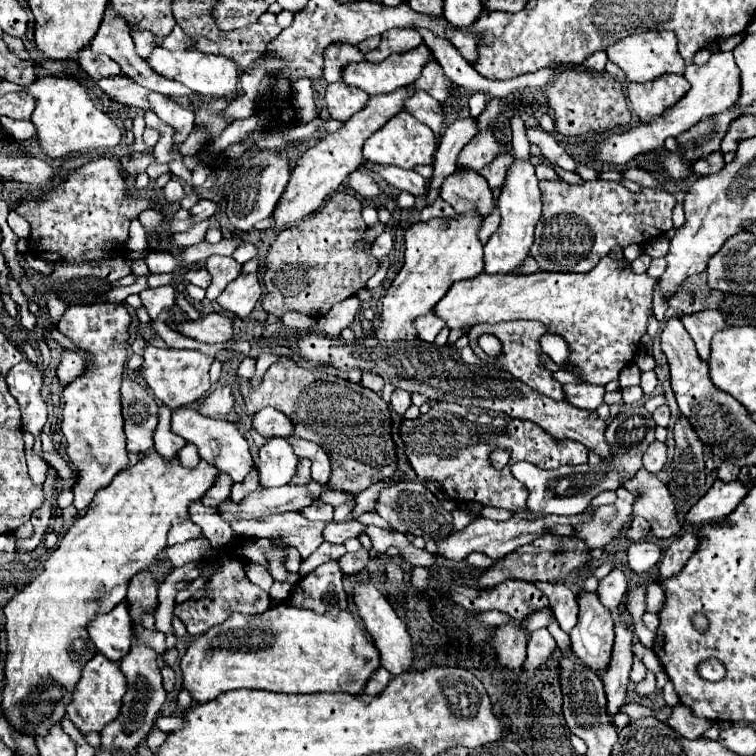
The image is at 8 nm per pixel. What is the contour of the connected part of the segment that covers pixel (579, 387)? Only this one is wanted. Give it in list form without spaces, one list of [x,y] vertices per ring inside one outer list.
[[[569,383],[563,385],[563,393],[565,393],[565,401],[571,403],[573,407],[595,411],[603,403],[605,387],[591,385],[591,383],[577,383],[577,385]]]

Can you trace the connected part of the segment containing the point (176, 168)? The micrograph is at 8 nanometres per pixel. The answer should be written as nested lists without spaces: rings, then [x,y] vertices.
[[[174,160],[171,161],[169,164],[170,171],[172,174],[180,177],[183,181],[188,183],[189,185],[192,184],[192,172],[187,169],[186,166],[184,166],[184,163],[182,160]]]

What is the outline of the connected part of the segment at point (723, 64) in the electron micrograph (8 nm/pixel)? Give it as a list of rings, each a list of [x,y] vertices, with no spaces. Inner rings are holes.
[[[720,49],[712,53],[709,61],[705,63],[705,67],[689,65],[685,69],[685,79],[691,83],[691,89],[663,117],[655,117],[655,121],[651,121],[651,125],[641,123],[637,127],[631,127],[625,133],[613,133],[607,141],[599,143],[597,145],[597,153],[595,153],[599,163],[627,165],[639,153],[661,149],[667,137],[677,137],[679,133],[691,129],[691,125],[699,123],[701,119],[711,117],[715,113],[721,113],[723,109],[733,107],[735,101],[739,99],[739,93],[741,93],[741,73],[739,73],[739,67],[735,65],[733,53],[727,53],[727,51]]]

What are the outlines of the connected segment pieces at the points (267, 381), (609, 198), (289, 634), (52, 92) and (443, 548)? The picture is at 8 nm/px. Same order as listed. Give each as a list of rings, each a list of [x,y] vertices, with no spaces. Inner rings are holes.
[[[277,359],[265,373],[263,383],[257,389],[249,387],[249,381],[239,379],[241,393],[245,397],[247,413],[255,415],[263,407],[275,407],[277,411],[291,417],[295,425],[295,435],[307,441],[313,441],[317,445],[323,445],[325,453],[331,459],[331,477],[329,483],[333,489],[345,491],[345,493],[361,493],[369,485],[389,479],[397,471],[397,447],[391,437],[391,411],[387,411],[387,403],[373,393],[371,389],[363,385],[355,385],[351,381],[327,375],[323,369],[305,369],[295,365],[291,359]]]
[[[539,181],[543,215],[535,227],[535,241],[531,245],[531,257],[539,263],[543,271],[565,271],[565,273],[587,273],[603,257],[607,257],[617,245],[621,249],[637,243],[649,243],[655,237],[673,229],[671,213],[675,207],[675,197],[665,189],[641,189],[639,193],[627,191],[617,181],[585,181],[583,185],[569,185],[565,181]]]
[[[279,603],[261,615],[239,615],[235,613],[223,625],[211,627],[207,633],[197,637],[185,655],[181,657],[183,687],[193,695],[195,703],[207,703],[217,699],[221,693],[233,689],[263,689],[277,693],[351,693],[361,695],[369,677],[381,667],[381,657],[373,645],[371,635],[359,625],[357,617],[343,609],[337,617],[331,613],[313,613],[311,609],[297,609]]]
[[[43,77],[27,85],[27,91],[37,99],[37,107],[31,113],[31,123],[35,125],[39,145],[47,157],[71,157],[81,149],[117,145],[123,139],[121,129],[109,119],[109,115],[95,107],[87,95],[87,89],[73,77]]]
[[[585,511],[581,515],[575,517],[543,517],[543,521],[523,521],[523,513],[515,513],[509,521],[501,523],[501,521],[491,521],[485,517],[477,517],[475,521],[471,521],[467,527],[463,527],[461,531],[455,531],[453,535],[449,535],[443,541],[437,541],[437,555],[447,559],[447,561],[465,561],[471,553],[483,553],[491,559],[501,559],[509,553],[513,553],[519,545],[525,545],[541,535],[545,535],[545,527],[547,525],[557,525],[557,523],[565,523],[565,525],[577,525],[579,521],[589,521],[591,513]]]

